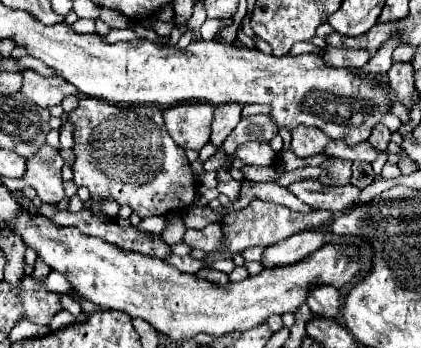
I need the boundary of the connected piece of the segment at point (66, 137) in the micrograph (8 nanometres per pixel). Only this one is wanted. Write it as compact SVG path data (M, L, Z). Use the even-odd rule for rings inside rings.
M68 119L65 122L69 122L69 125L63 126L63 128L60 131L61 149L72 148L74 144L73 125Z

